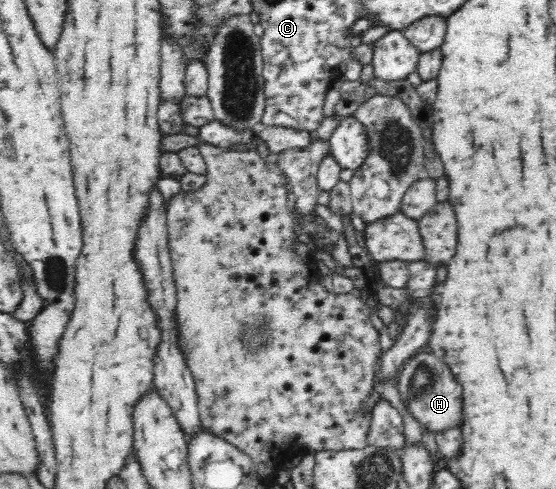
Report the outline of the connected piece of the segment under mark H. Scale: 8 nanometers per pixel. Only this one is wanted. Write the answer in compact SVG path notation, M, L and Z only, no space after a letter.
M424 349L406 360L398 372L397 383L394 385L399 398L405 401L407 412L411 418L419 422L420 427L429 434L441 434L447 430L463 428L463 385L435 353Z

